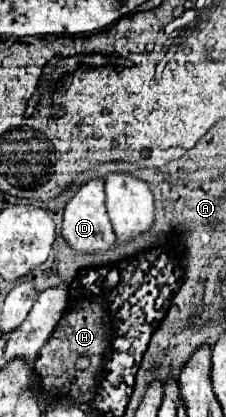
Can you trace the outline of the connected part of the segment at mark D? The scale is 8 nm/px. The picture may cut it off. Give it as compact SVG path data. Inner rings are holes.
M94 179L86 185L82 185L76 195L70 199L64 211L64 223L62 223L62 237L64 241L78 253L100 253L108 251L116 245L116 235L112 231L106 205L104 205L104 181Z

